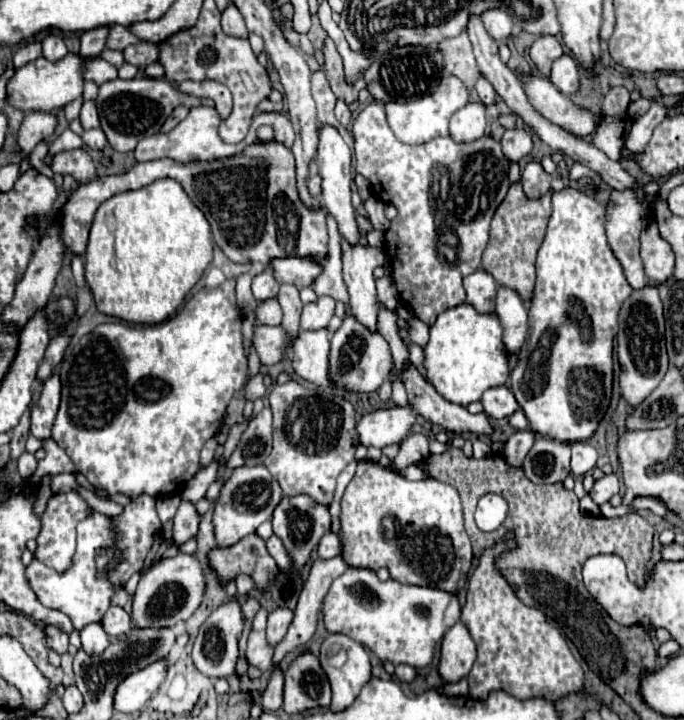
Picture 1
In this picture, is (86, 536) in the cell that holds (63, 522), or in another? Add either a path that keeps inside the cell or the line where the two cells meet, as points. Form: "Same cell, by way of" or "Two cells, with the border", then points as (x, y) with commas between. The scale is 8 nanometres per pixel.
Two cells, with the border (34, 558), (37, 558), (47, 567), (52, 567), (59, 573), (64, 573), (72, 565), (72, 556), (76, 549), (77, 523), (88, 516), (91, 509)

